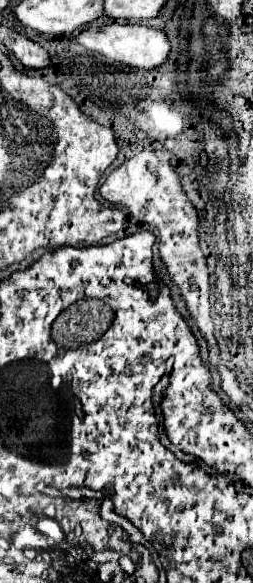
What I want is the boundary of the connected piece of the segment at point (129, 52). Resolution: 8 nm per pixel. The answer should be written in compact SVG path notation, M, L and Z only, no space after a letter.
M107 23L107 25L89 25L85 31L81 31L75 41L83 45L85 49L97 51L105 55L111 61L125 63L129 67L137 69L155 69L159 67L167 55L169 55L169 43L161 29L153 29L139 23Z

